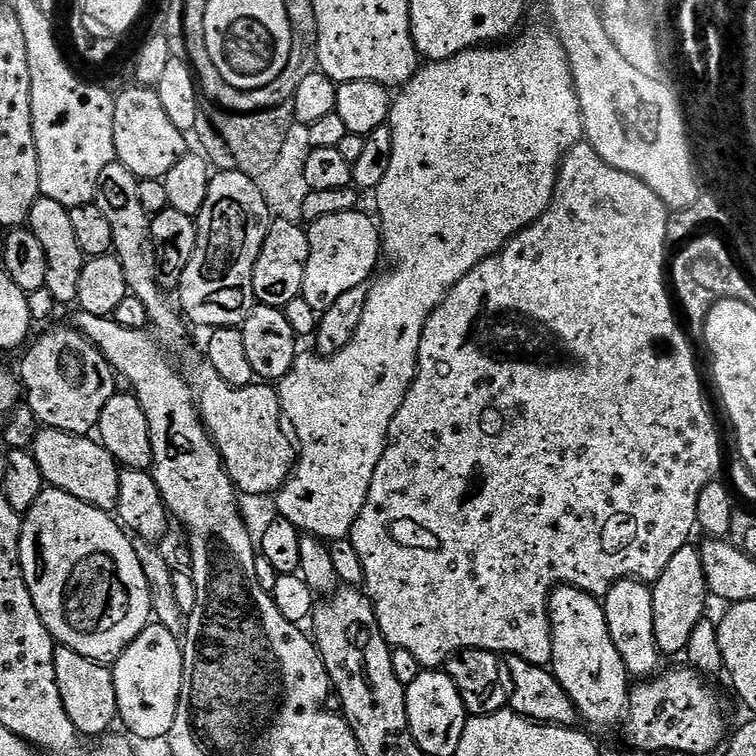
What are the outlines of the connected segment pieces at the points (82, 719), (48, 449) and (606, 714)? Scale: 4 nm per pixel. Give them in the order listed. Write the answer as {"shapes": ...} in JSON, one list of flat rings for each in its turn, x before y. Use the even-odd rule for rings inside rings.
{"shapes":[[[60,646,54,654,54,678,58,684,58,694,62,696,62,706,66,714,70,714,70,722,74,722,81,737,103,737,109,731,107,728,112,723,117,723,114,680,109,665,99,664,97,660,91,660,74,650]],[[41,427,31,437,30,453,47,487,62,490,103,512,111,513,115,509,122,469,115,458,101,446,99,439,88,434,75,436,73,432]],[[554,588,548,596,548,625,552,627,550,671,574,702,579,719,592,728,619,725,628,705,630,673,608,633,603,603,577,588]]]}

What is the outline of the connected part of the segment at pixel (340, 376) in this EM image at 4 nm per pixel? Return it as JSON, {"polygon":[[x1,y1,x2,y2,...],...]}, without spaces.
{"polygon":[[547,27,544,28,532,28,529,32,521,31,511,42,504,42,499,46,467,48,465,52,454,54,449,60,433,60,425,63,423,66,417,67,416,73,408,79,407,84,397,91,400,93,395,93,392,111,388,114,386,125,392,131,390,166,386,166,386,174,374,190,377,212,375,215,378,217,382,256,386,264,388,260,388,269,377,278,376,285,372,289,370,287,367,289,362,318,348,345,342,350,338,350,333,356,313,359,313,364,303,364,303,362,293,364,285,376,278,381,280,410,294,437,294,444,298,451,294,456,292,473,288,475,288,481,280,487,280,491,275,493,274,501,277,513,283,519,289,520,295,528,300,529,301,533,316,537,317,540,323,542,343,540,351,533,354,522,368,497,374,470,384,453,384,441,388,439,390,422,396,411,400,409,404,393,415,375,416,350,425,320,444,300,445,293,473,265,485,260,493,252,499,252,517,232,527,228,548,208,561,160,575,144,581,143,584,123,576,88,572,84,572,71,568,66,564,48,561,47,555,35]]}

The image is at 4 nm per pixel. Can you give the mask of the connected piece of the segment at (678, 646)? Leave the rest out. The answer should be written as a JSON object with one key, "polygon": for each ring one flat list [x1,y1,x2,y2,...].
{"polygon":[[692,544,684,545,652,584,652,614,656,647,663,655,680,655,687,649,694,626,705,615,707,584,701,569,699,549]]}

